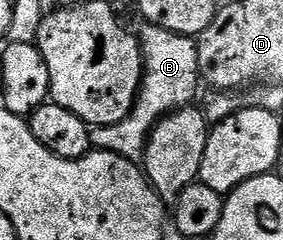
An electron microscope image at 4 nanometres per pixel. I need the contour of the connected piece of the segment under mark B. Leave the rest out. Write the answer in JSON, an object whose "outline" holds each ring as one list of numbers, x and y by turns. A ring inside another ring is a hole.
{"outline":[[148,23,143,27,138,34,144,57,143,83,135,99,134,109,130,111,129,117,123,118,117,125,97,127,91,132,91,143,96,150,116,152,135,162,144,158,149,134,157,122,172,111,192,104,198,87,201,87,196,40]]}

